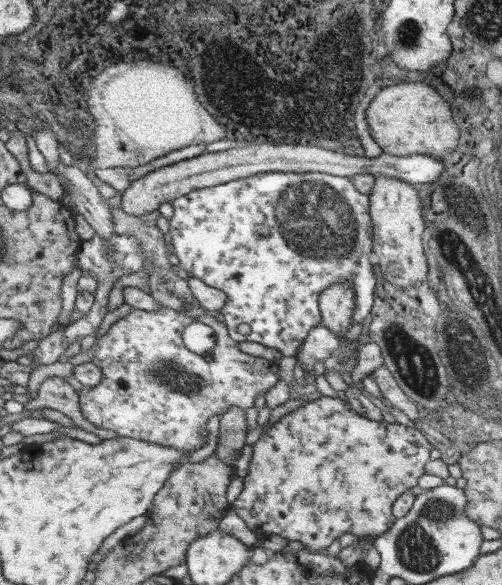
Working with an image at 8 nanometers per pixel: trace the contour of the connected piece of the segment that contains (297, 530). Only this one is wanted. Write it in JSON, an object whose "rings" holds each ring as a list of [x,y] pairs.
{"rings":[[[322,396],[311,401],[307,406],[295,410],[273,424],[267,431],[253,438],[252,456],[248,465],[248,474],[243,478],[243,491],[235,500],[236,513],[245,521],[247,527],[253,531],[262,531],[269,535],[279,535],[291,541],[299,541],[314,552],[320,552],[329,547],[335,539],[343,533],[350,533],[357,537],[383,535],[392,529],[396,522],[396,515],[393,511],[394,503],[404,494],[407,489],[415,487],[425,475],[425,465],[431,461],[431,451],[434,445],[429,441],[428,436],[418,426],[407,427],[401,423],[380,422],[362,416],[351,403],[343,401],[338,397]]]}

